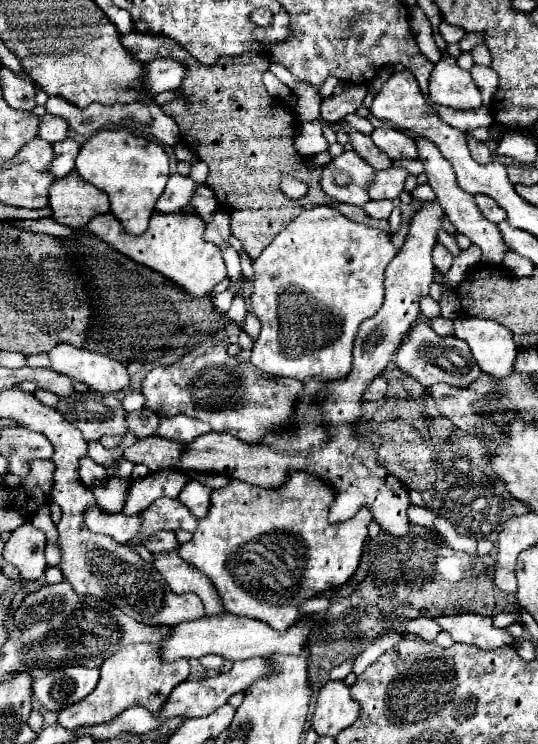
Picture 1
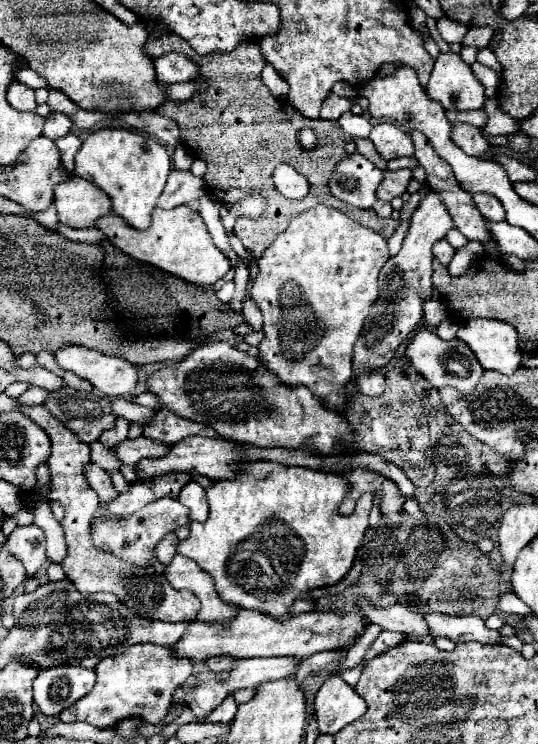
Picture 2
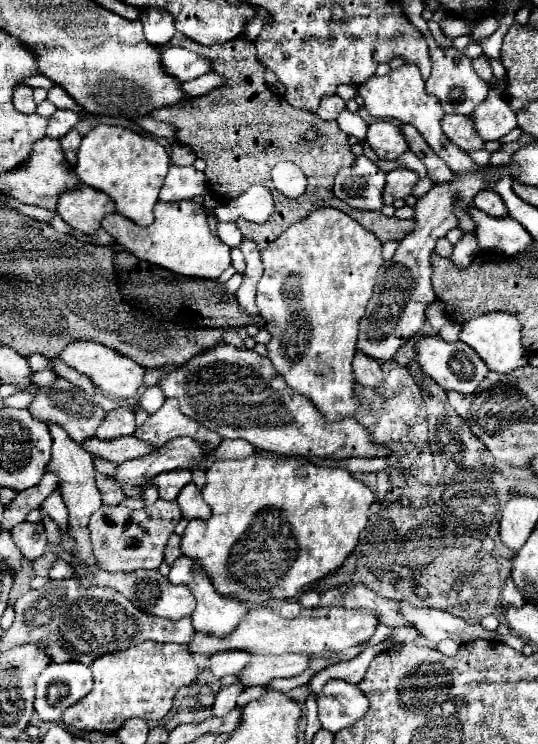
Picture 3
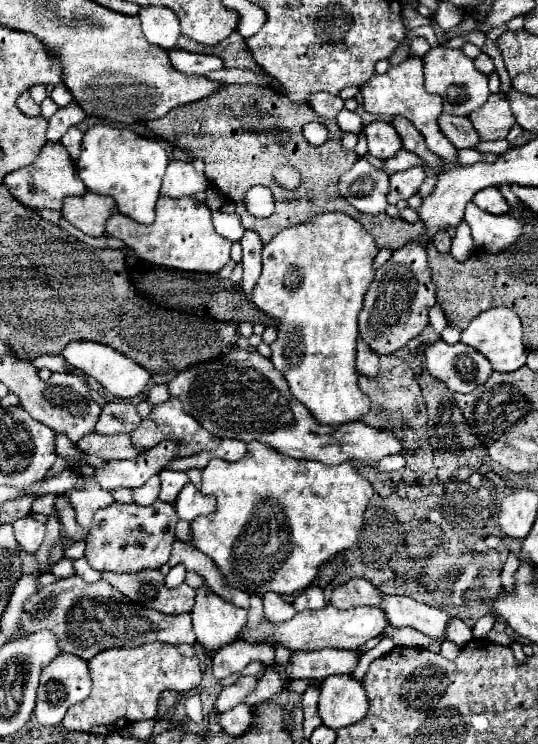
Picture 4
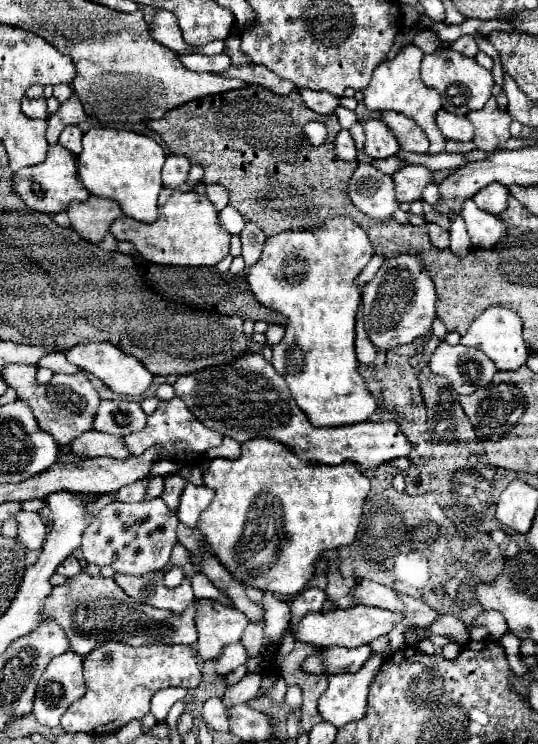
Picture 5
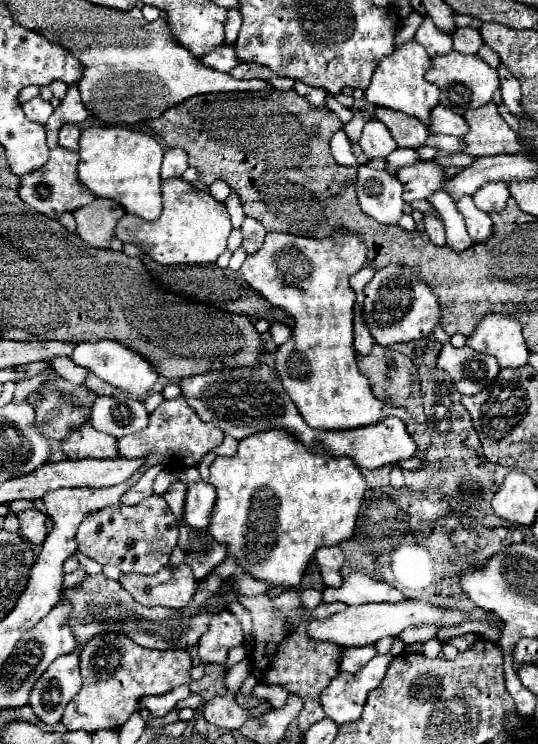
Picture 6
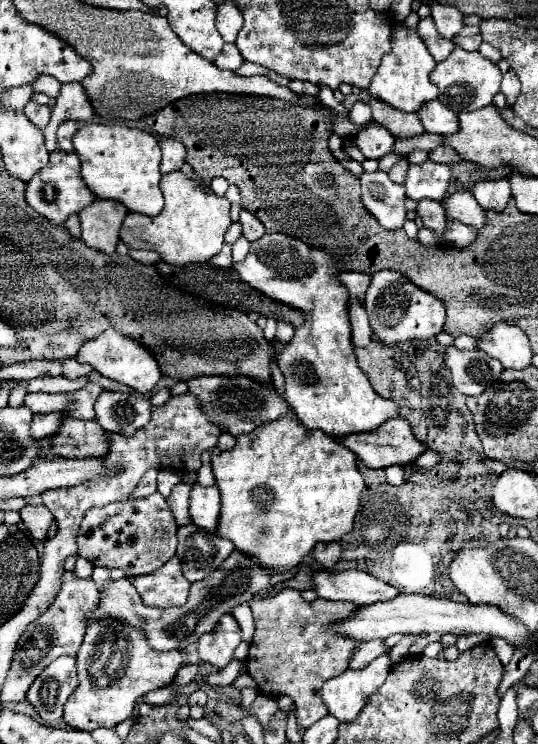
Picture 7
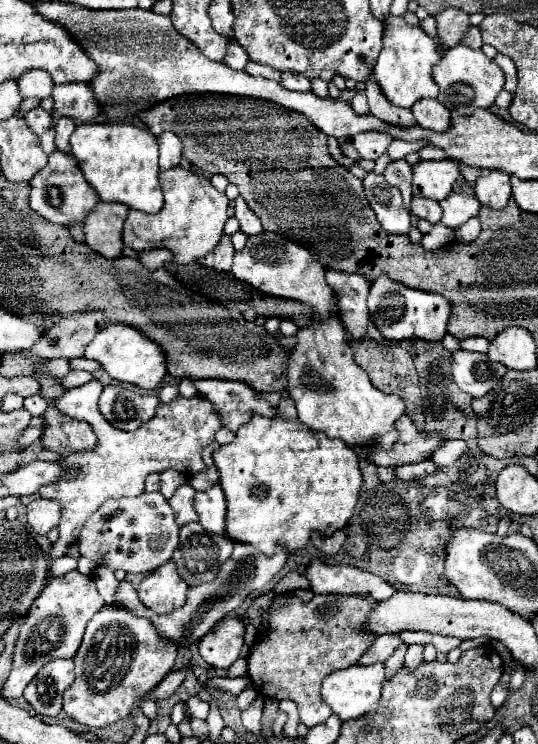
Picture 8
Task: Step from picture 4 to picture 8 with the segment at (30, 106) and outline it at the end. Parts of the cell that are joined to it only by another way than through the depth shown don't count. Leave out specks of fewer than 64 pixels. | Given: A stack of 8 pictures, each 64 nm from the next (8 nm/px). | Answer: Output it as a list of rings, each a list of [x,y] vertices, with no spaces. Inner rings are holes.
[[[42,108],[30,110],[24,120],[26,120],[28,128],[30,128],[34,134],[38,134],[38,136],[44,134],[46,130],[50,130],[50,126],[52,126],[52,116],[50,116],[48,112],[44,112]]]

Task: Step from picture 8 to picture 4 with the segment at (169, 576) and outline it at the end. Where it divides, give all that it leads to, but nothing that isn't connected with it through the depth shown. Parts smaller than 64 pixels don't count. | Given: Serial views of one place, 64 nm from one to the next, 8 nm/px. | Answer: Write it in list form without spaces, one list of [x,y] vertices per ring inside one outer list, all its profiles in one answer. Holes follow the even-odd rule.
[[[144,570],[136,574],[104,572],[102,578],[130,600],[158,612],[176,616],[182,612],[190,612],[194,606],[194,588],[190,588],[186,582],[178,588],[166,588],[160,570]]]

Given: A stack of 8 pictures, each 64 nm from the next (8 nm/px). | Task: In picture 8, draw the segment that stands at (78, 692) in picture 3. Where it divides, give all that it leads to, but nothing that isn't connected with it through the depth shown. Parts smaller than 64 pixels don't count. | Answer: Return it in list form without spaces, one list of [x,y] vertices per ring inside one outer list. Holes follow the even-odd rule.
[[[56,658],[50,660],[24,690],[26,702],[36,714],[54,718],[62,710],[62,692],[74,680],[74,662]]]

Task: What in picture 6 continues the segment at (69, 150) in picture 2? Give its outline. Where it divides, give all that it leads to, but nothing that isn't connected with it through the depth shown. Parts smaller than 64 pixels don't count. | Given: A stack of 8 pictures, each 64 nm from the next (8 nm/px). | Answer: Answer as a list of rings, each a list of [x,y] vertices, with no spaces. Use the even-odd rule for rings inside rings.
[[[64,124],[60,128],[60,146],[68,150],[78,150],[78,136],[80,128],[76,124]]]

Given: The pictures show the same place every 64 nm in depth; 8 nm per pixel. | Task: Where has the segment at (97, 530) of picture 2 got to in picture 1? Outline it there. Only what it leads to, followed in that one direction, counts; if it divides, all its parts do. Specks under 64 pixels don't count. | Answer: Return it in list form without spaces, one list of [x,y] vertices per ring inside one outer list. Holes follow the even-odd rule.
[[[160,498],[154,504],[150,504],[144,512],[138,514],[142,520],[140,530],[134,534],[134,538],[130,538],[126,542],[126,546],[136,552],[138,546],[144,546],[144,542],[158,534],[160,530],[196,530],[196,516],[192,516],[192,512],[188,512],[188,508],[184,504],[180,504],[180,500],[174,498]]]

